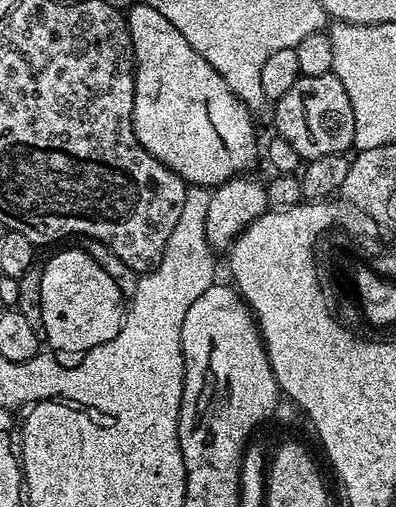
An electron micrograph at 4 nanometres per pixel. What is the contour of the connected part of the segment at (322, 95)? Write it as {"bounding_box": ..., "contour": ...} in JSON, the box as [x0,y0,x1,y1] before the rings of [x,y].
{"bounding_box":[273,72,355,162],"contour":[[[333,72],[301,76],[295,87],[291,87],[283,99],[276,101],[274,109],[277,109],[273,113],[273,121],[277,124],[276,136],[287,139],[287,143],[291,143],[306,162],[323,155],[348,154],[354,148],[355,111],[351,111],[351,99],[347,99],[343,83],[339,83]]]}

